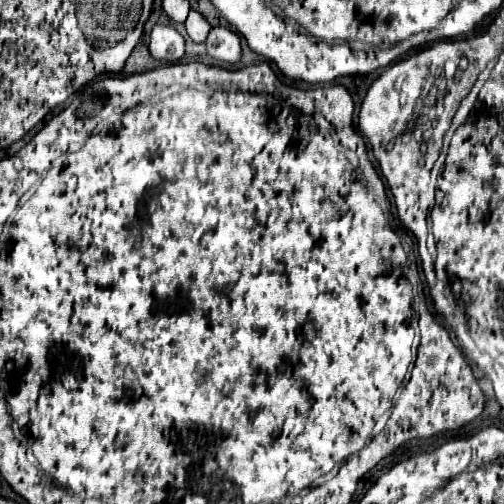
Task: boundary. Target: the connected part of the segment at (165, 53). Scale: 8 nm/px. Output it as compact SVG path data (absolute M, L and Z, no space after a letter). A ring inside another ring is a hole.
M156 25L150 35L150 53L174 63L184 55L184 37L170 25Z

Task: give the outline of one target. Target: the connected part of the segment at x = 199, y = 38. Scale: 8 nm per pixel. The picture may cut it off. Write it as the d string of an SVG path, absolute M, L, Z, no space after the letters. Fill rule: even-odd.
M192 9L186 19L186 33L194 43L204 43L206 35L210 33L210 23L198 11Z

